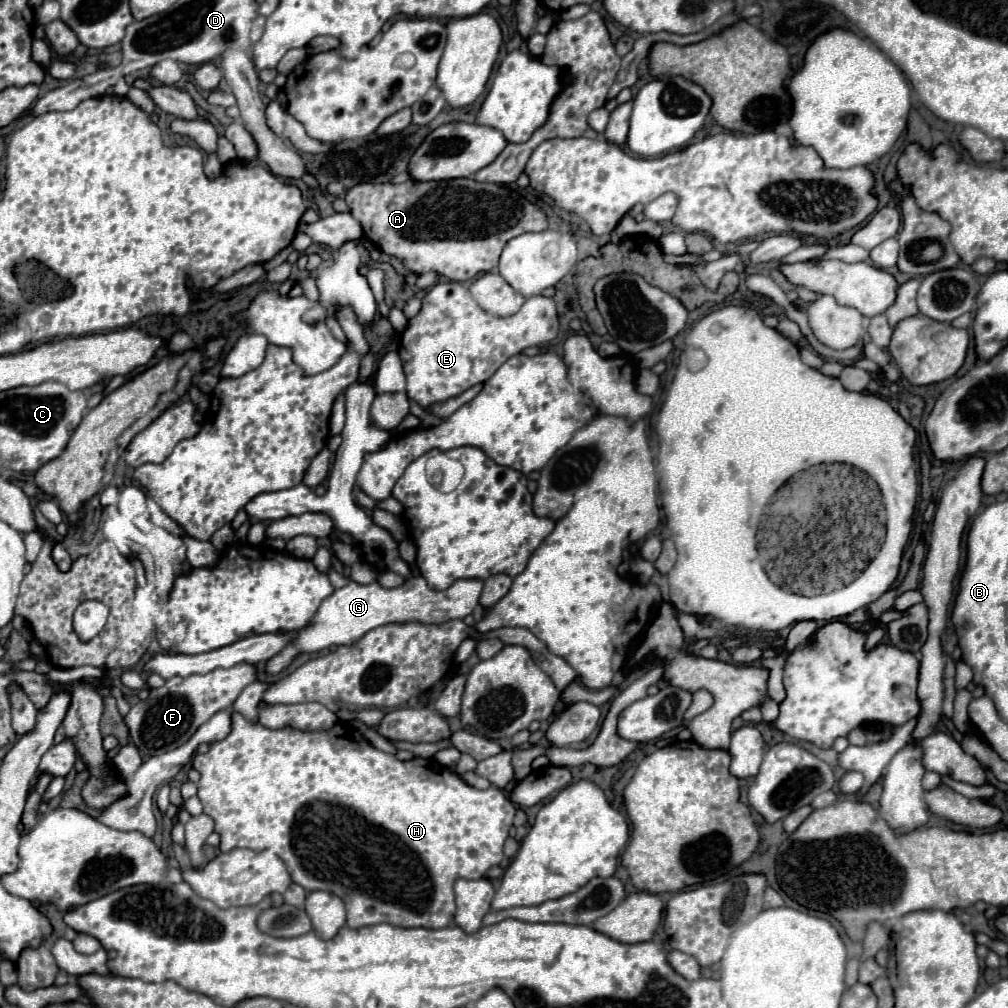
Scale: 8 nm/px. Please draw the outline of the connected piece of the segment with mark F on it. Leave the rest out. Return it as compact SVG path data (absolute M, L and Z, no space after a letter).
M237 664L237 668L227 670L217 668L209 674L197 674L189 678L173 676L161 688L151 690L149 698L137 702L123 718L125 726L131 732L131 742L143 756L157 756L179 748L215 712L231 708L241 690L251 682L255 682L255 668L251 664Z

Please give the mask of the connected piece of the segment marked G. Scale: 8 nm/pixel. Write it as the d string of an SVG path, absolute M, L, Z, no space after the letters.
M411 576L405 580L401 588L381 588L377 582L371 584L357 584L349 582L343 588L337 588L329 600L321 602L321 608L315 612L313 620L305 628L301 628L287 646L267 660L265 672L275 676L283 672L299 654L321 652L323 648L331 646L351 646L359 638L363 638L369 630L383 626L383 624L405 624L405 622L421 622L421 624L443 624L453 618L465 618L477 606L481 596L483 582L481 580L457 580L451 588L437 592L431 590L423 576Z

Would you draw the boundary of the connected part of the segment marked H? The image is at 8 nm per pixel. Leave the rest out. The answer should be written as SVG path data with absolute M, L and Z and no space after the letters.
M233 712L233 732L217 742L211 744L207 754L197 754L193 758L193 768L201 772L201 780L197 784L199 800L203 804L203 812L209 814L215 820L215 832L221 836L221 852L231 852L233 848L251 848L251 850L265 850L273 848L279 852L279 858L289 868L289 874L295 884L303 886L307 892L325 890L335 896L341 896L345 902L345 926L349 928L363 928L373 924L393 924L401 928L429 928L429 930L441 930L441 928L455 928L455 895L453 884L459 878L483 878L485 872L491 866L497 866L503 860L503 844L509 836L509 828L513 824L513 804L505 796L501 788L487 788L477 790L455 772L449 772L445 766L437 764L433 766L433 760L425 758L413 758L407 762L397 760L391 754L385 754L371 746L363 734L351 726L349 722L337 722L335 728L327 732L299 732L293 728L283 730L269 730L261 724L253 724L245 720L239 712Z

